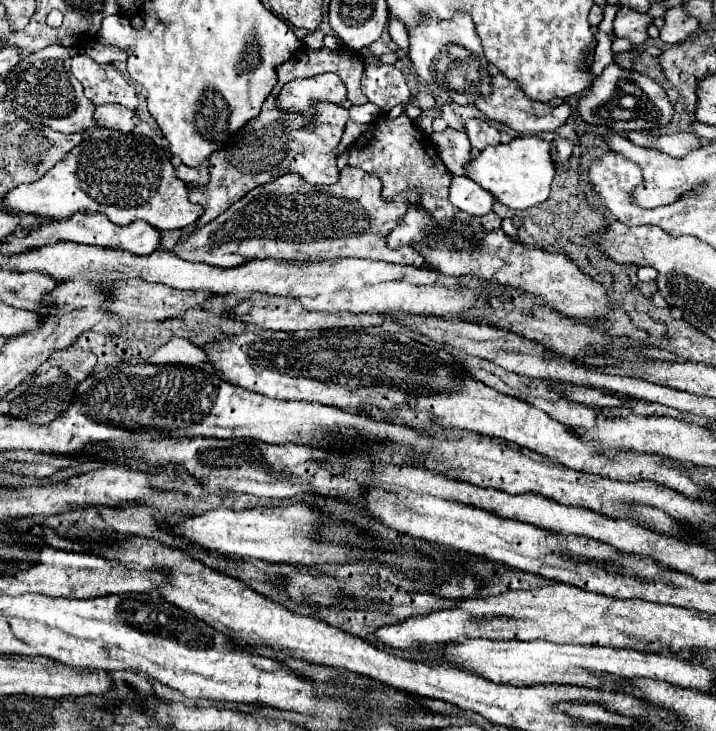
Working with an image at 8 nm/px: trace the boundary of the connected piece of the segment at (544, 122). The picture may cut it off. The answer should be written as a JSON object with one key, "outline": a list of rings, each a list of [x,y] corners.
{"outline":[[[505,75],[493,77],[493,93],[489,97],[479,97],[475,105],[489,119],[499,121],[499,123],[503,123],[503,125],[507,125],[519,133],[529,133],[529,135],[537,135],[537,133],[545,133],[545,131],[557,131],[569,119],[569,105],[567,103],[563,103],[559,107],[549,107],[547,103],[531,101],[531,99],[523,97],[517,83],[509,81]]]}

